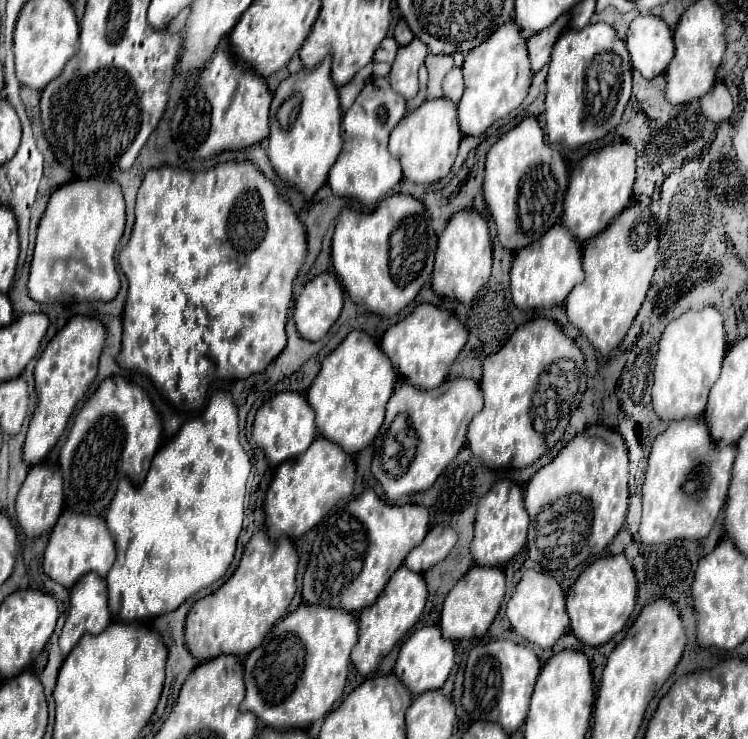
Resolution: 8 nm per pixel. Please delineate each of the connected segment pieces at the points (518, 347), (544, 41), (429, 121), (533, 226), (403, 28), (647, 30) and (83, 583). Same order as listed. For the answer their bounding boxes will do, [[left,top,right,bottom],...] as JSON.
[[468,319,586,467],[528,15,570,71],[390,97,462,183],[484,117,568,249],[394,19,414,47],[626,15,674,79],[60,573,110,655]]

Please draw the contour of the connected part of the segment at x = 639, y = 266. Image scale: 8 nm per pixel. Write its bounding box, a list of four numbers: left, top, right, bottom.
[566,203,660,355]

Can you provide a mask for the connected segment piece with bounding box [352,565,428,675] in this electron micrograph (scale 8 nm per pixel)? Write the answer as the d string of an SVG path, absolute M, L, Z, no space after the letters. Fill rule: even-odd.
M400 567L392 579L386 583L384 591L378 595L372 607L366 607L358 617L358 643L352 649L352 663L362 675L370 675L378 663L392 651L392 647L416 625L428 601L428 587L420 573Z

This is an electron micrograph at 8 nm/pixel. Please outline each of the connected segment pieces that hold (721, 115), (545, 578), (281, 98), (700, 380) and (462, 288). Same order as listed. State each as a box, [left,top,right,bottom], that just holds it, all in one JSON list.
[[700,83,732,123],[506,569,570,649],[268,57,344,199],[652,305,728,421],[432,209,492,303]]

